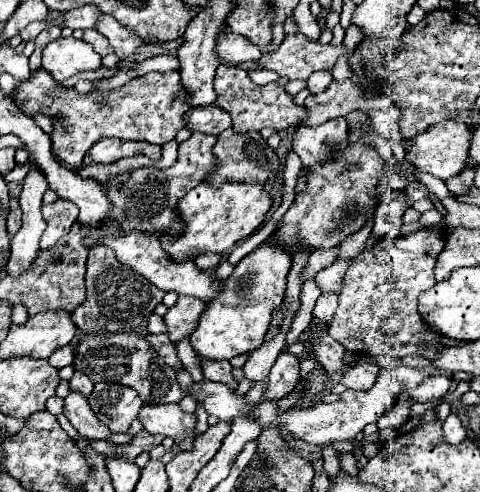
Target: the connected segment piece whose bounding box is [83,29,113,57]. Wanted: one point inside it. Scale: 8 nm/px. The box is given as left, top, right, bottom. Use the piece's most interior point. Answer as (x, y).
(94, 38)

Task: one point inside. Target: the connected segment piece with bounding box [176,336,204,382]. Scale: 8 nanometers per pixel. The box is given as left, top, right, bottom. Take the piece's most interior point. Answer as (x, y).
(186, 354)

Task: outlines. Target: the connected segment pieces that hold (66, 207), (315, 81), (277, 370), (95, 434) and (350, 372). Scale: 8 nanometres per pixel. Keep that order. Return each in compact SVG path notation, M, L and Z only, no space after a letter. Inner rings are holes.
M57 199L55 203L43 205L43 219L47 223L47 229L41 235L41 247L53 247L59 241L59 237L69 233L71 225L77 221L77 215L77 205L69 203L67 199Z
M315 71L309 79L307 79L307 89L311 91L311 93L319 93L319 91L323 91L329 83L333 81L333 77L331 77L331 73L329 71Z
M281 353L275 365L269 371L269 379L265 383L265 399L279 401L293 391L299 383L299 359L291 353Z
M69 391L63 401L63 415L79 431L79 435L85 435L89 439L105 439L109 435L107 425L97 419L97 415L87 405L87 399L79 391Z
M355 363L351 367L345 369L343 377L341 377L341 383L347 387L347 389L369 389L373 383L375 383L375 377L379 373L379 367L377 365L371 365L371 363Z

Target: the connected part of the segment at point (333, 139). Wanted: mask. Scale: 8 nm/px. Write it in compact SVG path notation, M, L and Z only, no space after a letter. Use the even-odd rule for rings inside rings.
M345 117L331 119L317 127L301 125L293 133L293 151L301 157L303 167L333 159L333 155L343 147L347 131Z

